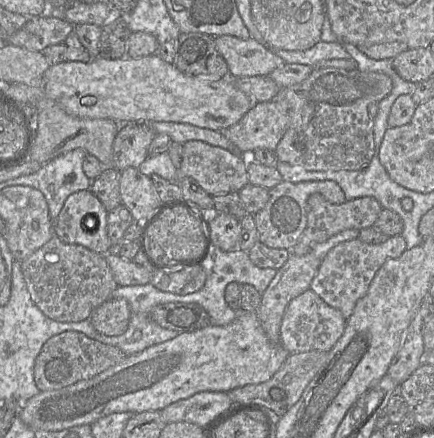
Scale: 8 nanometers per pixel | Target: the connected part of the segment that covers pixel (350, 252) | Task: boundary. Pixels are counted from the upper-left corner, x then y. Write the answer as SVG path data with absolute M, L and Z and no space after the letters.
M402 235L389 237L377 245L367 244L358 238L339 243L322 260L310 284L310 290L328 305L338 309L347 320L353 313L358 299L363 297L379 268L389 259L400 257L407 249Z

